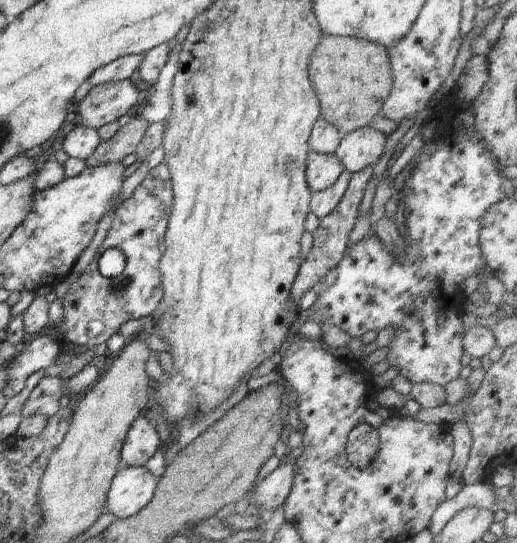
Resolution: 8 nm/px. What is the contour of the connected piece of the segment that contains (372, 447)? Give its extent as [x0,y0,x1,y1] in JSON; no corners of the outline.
[346,423,379,469]

